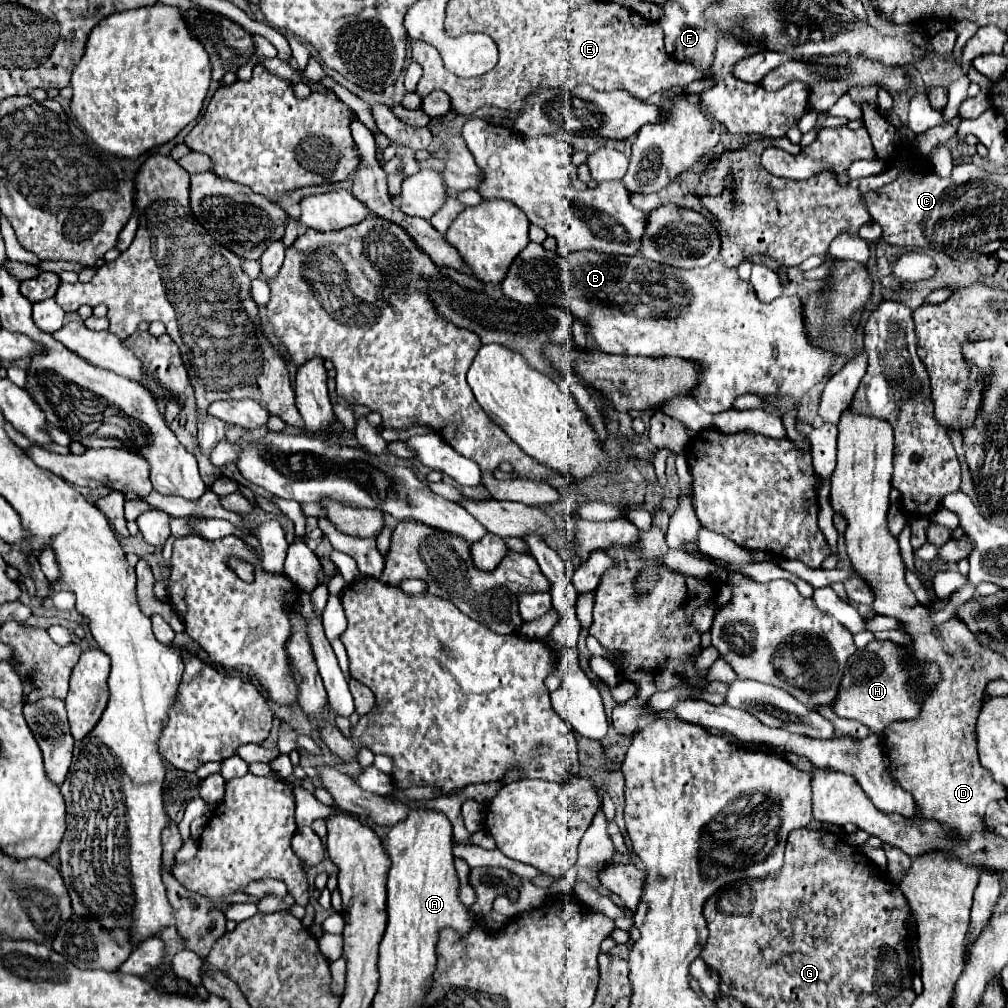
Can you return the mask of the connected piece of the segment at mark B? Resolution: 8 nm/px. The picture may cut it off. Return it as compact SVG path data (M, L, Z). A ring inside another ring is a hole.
M528 243L528 247L512 261L500 287L508 299L514 299L522 305L538 303L568 309L574 319L586 325L594 347L602 353L642 357L676 355L700 361L704 365L702 387L698 387L692 397L708 413L732 409L736 397L744 393L754 393L760 397L790 393L800 399L810 387L826 377L826 371L834 363L834 355L808 343L798 297L782 295L772 303L760 303L752 285L748 281L740 281L736 269L728 269L720 261L714 261L702 269L686 271L652 263L640 255L620 255L618 271L618 255L576 251L570 253L570 259L566 259L558 251L544 249L540 243Z

